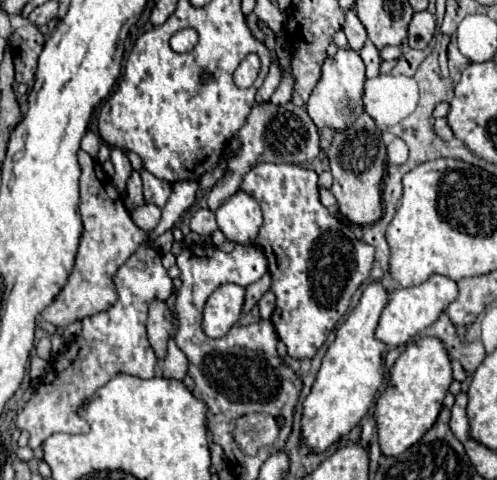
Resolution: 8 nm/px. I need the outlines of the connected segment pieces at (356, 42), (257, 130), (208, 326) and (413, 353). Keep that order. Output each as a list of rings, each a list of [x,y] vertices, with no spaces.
[[[346,10],[346,20],[342,24],[342,32],[348,38],[348,46],[352,50],[360,50],[366,42],[366,28],[362,26],[362,22],[358,20],[354,10]]]
[[[254,102],[244,126],[232,136],[228,148],[232,148],[232,158],[228,160],[224,176],[214,184],[208,194],[210,210],[216,210],[220,206],[220,200],[226,200],[228,196],[232,196],[232,192],[236,192],[236,188],[240,186],[240,172],[246,172],[250,166],[256,166],[260,162],[304,164],[314,160],[320,152],[320,136],[306,108],[292,102],[282,106],[272,102]]]
[[[238,284],[218,286],[206,300],[202,310],[202,328],[206,336],[220,338],[232,328],[242,312],[244,288]]]
[[[420,338],[406,346],[390,370],[390,382],[386,390],[376,402],[374,416],[378,426],[378,444],[384,456],[398,456],[416,444],[416,440],[420,440],[428,428],[432,428],[450,382],[450,356],[438,338]]]

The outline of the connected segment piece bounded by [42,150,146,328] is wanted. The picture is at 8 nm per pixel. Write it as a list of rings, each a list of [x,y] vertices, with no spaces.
[[[84,150],[78,152],[78,162],[82,168],[80,176],[80,214],[84,222],[84,232],[80,238],[80,248],[76,254],[76,264],[68,276],[66,286],[60,290],[60,294],[52,300],[52,304],[42,310],[42,318],[56,328],[66,328],[68,324],[82,320],[86,316],[94,316],[96,312],[108,310],[116,302],[116,290],[112,284],[112,276],[124,264],[138,246],[146,240],[146,232],[138,228],[130,212],[126,212],[126,206],[122,202],[122,196],[112,186],[112,180],[98,162],[90,158]]]

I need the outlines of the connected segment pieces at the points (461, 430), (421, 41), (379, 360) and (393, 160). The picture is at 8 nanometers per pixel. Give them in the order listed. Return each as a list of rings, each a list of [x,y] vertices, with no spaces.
[[[460,392],[456,394],[456,402],[454,406],[450,408],[452,416],[450,416],[450,430],[454,432],[454,436],[464,442],[470,438],[470,424],[468,424],[468,418],[466,418],[466,392]]]
[[[428,10],[414,12],[410,26],[408,26],[408,44],[412,48],[426,48],[434,36],[434,16]]]
[[[380,282],[370,284],[364,290],[358,306],[338,328],[334,342],[328,346],[322,358],[316,382],[302,404],[300,444],[308,446],[310,452],[326,452],[334,442],[346,436],[370,410],[370,404],[382,386],[384,358],[388,348],[374,338],[374,330],[384,308],[384,300],[388,300],[388,290],[384,290]]]
[[[394,138],[388,144],[388,162],[390,164],[402,164],[402,160],[408,158],[408,148],[400,138]]]

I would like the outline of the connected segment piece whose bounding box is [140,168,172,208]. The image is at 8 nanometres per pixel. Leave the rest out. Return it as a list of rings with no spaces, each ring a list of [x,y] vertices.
[[[144,168],[140,170],[140,176],[142,176],[142,186],[144,186],[144,200],[146,204],[156,204],[158,208],[162,208],[172,192],[172,186],[170,182],[166,180],[160,180],[156,176],[152,176],[150,172],[146,172]]]

